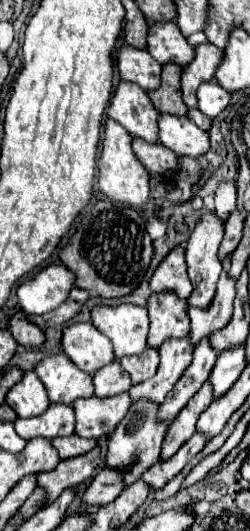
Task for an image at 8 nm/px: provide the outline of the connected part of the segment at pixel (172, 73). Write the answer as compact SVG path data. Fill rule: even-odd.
M168 64L162 68L162 86L150 94L150 100L154 108L160 114L174 114L174 116L186 116L188 108L180 96L180 74L182 68L176 64Z

